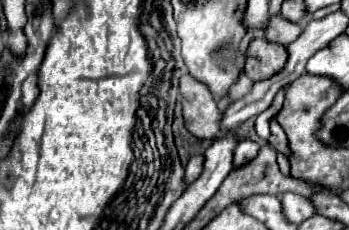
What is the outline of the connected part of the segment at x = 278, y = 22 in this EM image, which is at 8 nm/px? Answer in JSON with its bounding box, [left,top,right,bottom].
[264,16,302,46]

